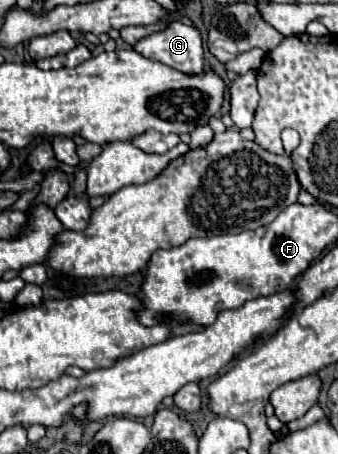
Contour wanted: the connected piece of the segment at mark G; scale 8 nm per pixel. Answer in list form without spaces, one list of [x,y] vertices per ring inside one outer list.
[[[171,20],[163,30],[141,38],[133,50],[149,60],[163,62],[185,74],[203,72],[201,34],[195,26],[181,20]]]

